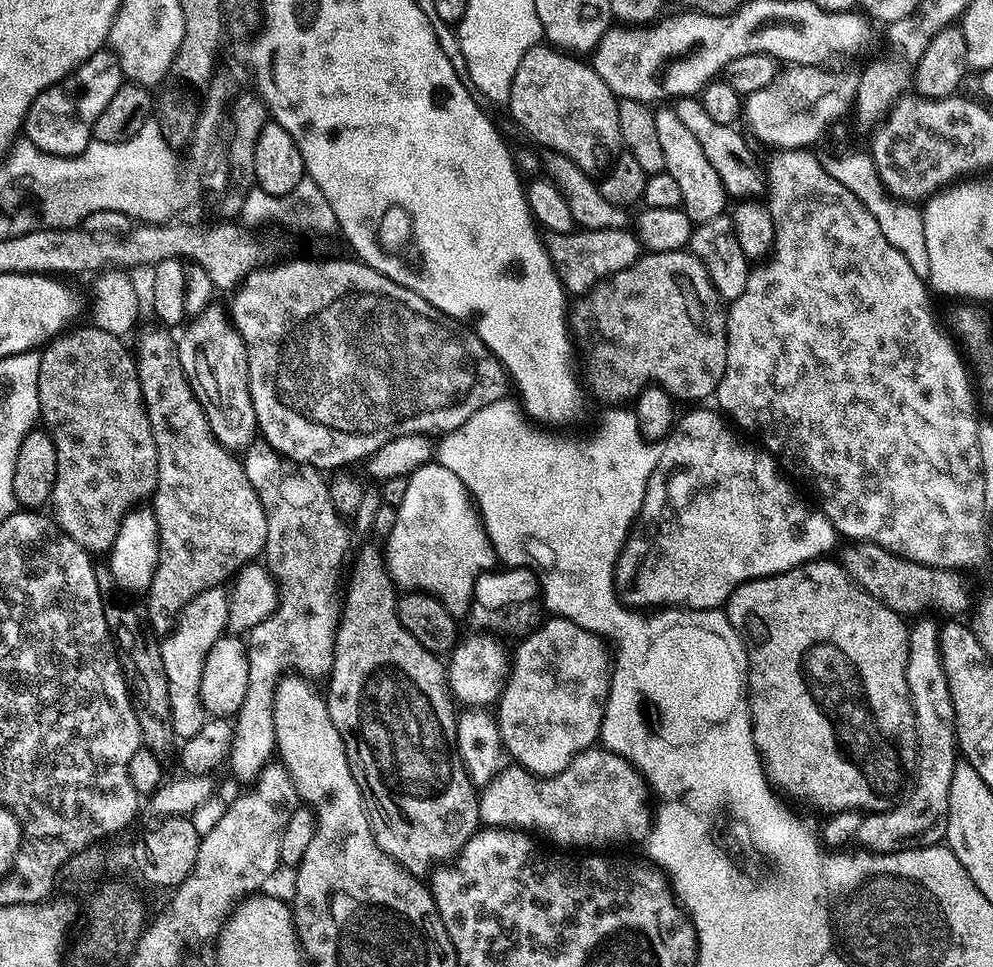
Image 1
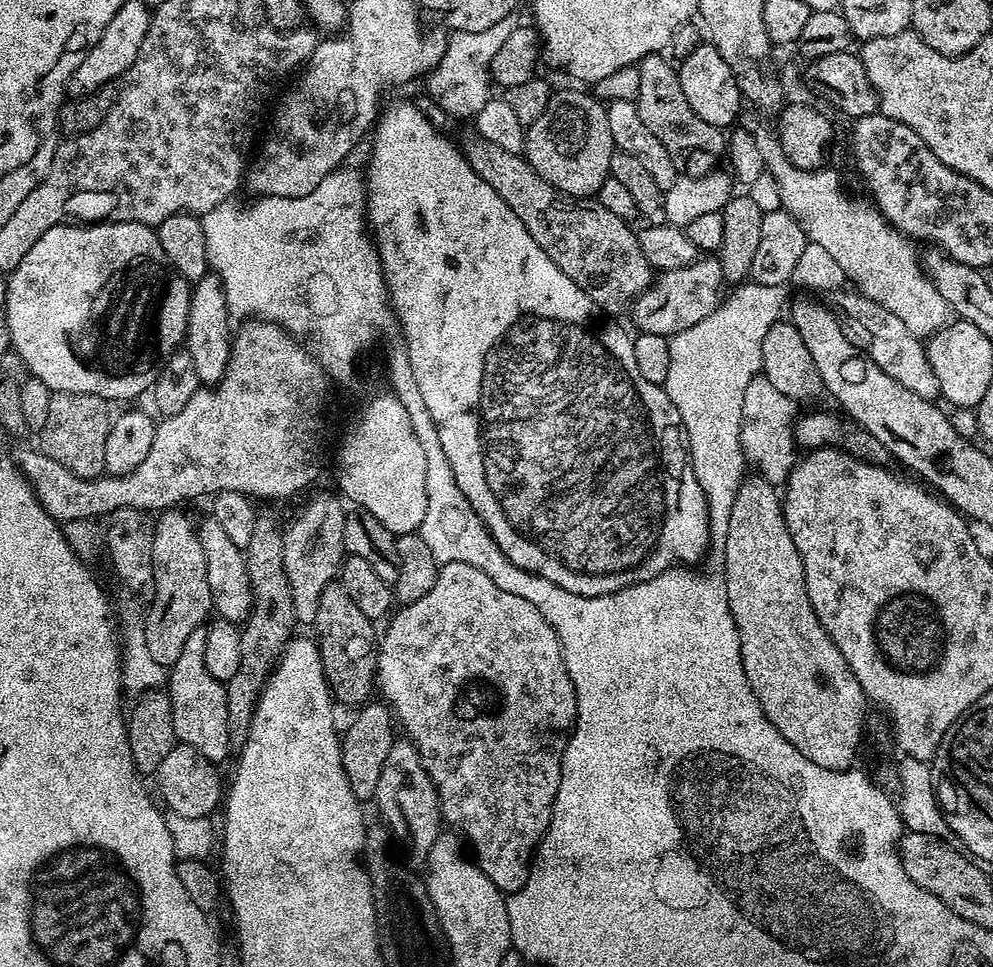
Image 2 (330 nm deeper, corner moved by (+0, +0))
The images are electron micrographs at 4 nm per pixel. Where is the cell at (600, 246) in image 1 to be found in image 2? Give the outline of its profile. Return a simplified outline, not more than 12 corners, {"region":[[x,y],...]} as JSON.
{"region":[[716,258],[659,273],[630,305],[640,332],[674,337],[722,303]]}

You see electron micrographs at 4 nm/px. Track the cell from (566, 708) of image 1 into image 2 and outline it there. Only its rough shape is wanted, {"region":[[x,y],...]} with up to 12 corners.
{"region":[[466,562],[375,670],[443,823],[505,894],[550,826],[576,691]]}

